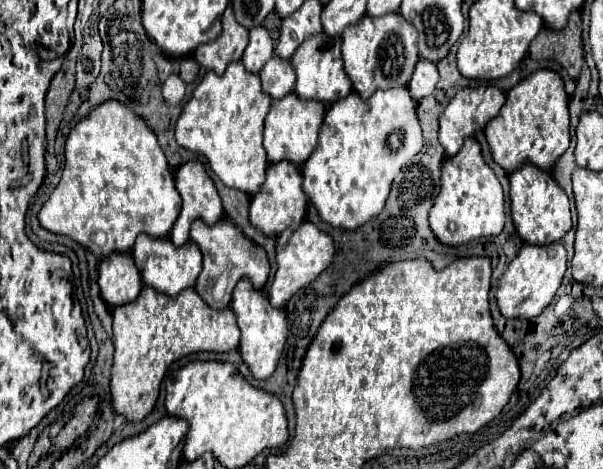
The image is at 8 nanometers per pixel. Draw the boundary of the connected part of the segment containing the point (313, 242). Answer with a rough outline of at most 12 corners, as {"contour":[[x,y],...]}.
{"contour":[[315,223],[277,237],[269,303],[283,307],[331,263]]}

